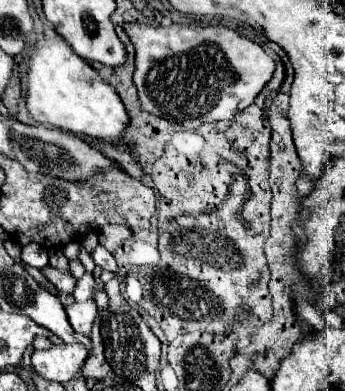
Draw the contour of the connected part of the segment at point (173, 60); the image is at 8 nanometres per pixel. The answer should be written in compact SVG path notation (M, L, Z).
M124 24L124 32L136 48L136 70L134 84L142 108L154 116L166 118L168 122L182 124L184 128L196 130L206 122L232 120L238 112L248 108L260 90L270 82L274 74L274 60L264 52L262 46L254 44L246 36L226 26L188 26L172 24L168 28L154 28L148 24Z

